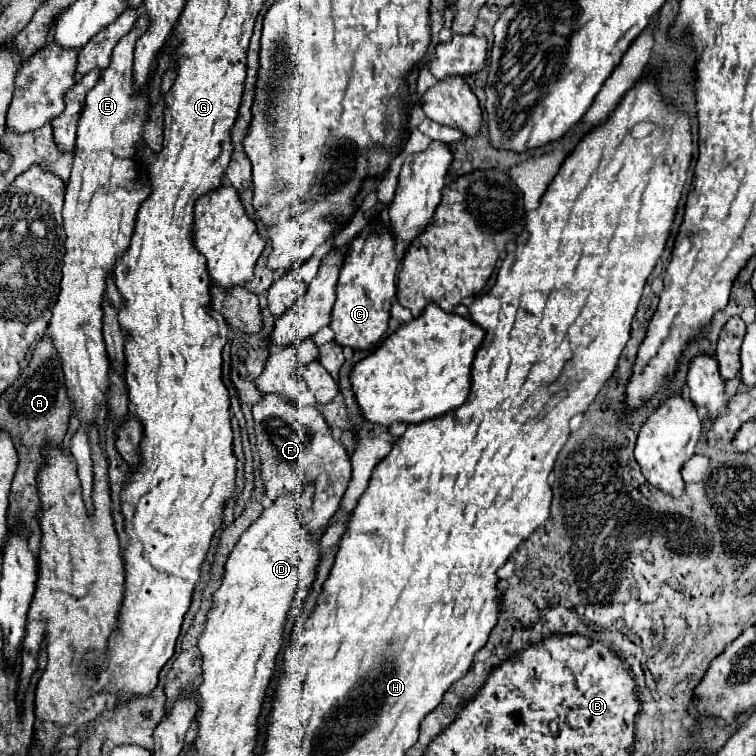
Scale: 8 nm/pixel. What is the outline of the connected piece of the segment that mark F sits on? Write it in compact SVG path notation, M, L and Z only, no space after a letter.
M267 394L253 406L257 450L261 456L261 474L269 500L287 492L299 492L303 482L317 482L313 510L299 512L299 520L307 530L323 530L341 504L351 480L351 462L339 440L333 438L323 414L315 406L287 402L279 394Z

